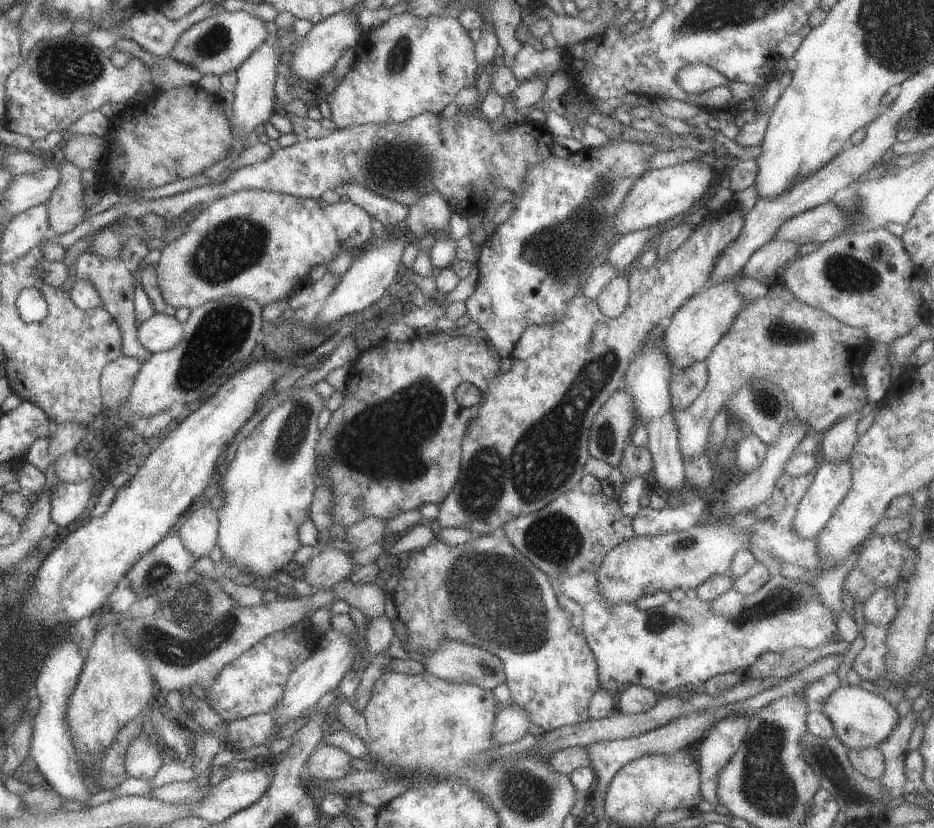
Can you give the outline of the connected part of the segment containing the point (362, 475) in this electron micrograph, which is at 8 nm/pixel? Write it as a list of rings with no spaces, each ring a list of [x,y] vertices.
[[[443,332],[437,334],[429,334],[425,338],[411,338],[409,342],[383,342],[383,344],[373,344],[369,350],[363,350],[353,362],[351,362],[351,372],[347,378],[347,386],[343,390],[343,404],[331,414],[331,420],[327,422],[327,428],[321,430],[319,438],[317,438],[317,450],[315,450],[315,460],[317,460],[317,488],[325,486],[331,492],[331,510],[329,510],[329,518],[333,522],[333,526],[349,526],[357,520],[363,518],[381,518],[381,520],[389,520],[395,518],[397,514],[409,512],[409,510],[419,510],[423,504],[441,504],[447,494],[451,492],[451,488],[455,486],[455,482],[459,480],[459,470],[461,470],[461,442],[463,436],[467,432],[469,422],[475,418],[475,414],[479,412],[479,404],[471,406],[471,408],[463,408],[455,402],[455,388],[463,382],[473,384],[479,394],[483,394],[483,390],[487,388],[487,384],[499,374],[499,360],[493,356],[493,352],[489,350],[489,344],[479,336],[475,340],[469,340],[467,336],[459,336],[459,338],[451,338]]]

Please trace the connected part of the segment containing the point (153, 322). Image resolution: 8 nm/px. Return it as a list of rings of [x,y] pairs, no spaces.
[[[153,314],[145,322],[137,324],[137,342],[153,356],[171,350],[181,342],[183,328],[175,318]]]

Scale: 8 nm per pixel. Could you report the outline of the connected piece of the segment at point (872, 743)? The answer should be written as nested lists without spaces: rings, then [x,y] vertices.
[[[839,686],[835,694],[831,694],[825,702],[821,712],[831,720],[833,724],[833,736],[839,738],[839,742],[847,748],[847,752],[861,752],[869,748],[877,748],[883,740],[891,736],[895,726],[899,724],[897,708],[893,708],[885,698],[867,692],[857,686]]]

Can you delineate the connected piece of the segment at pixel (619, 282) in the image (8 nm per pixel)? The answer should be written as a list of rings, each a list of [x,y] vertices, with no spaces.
[[[617,274],[613,280],[609,280],[595,298],[599,312],[609,320],[617,318],[625,310],[627,302],[629,302],[629,284],[623,274]]]

